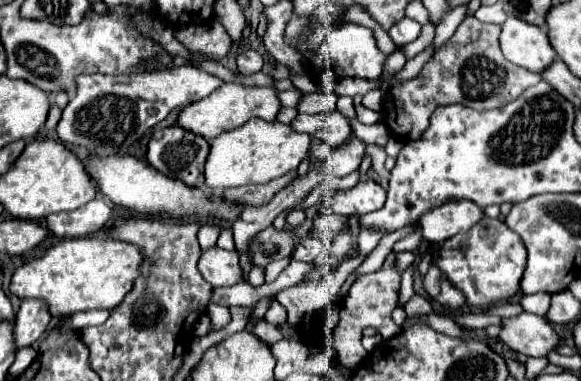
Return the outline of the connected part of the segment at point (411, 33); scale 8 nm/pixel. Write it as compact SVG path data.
M403 17L401 21L397 21L391 29L389 29L389 35L393 37L395 45L401 47L401 45L407 45L411 41L415 41L419 37L419 31L421 31L421 25L409 17Z

